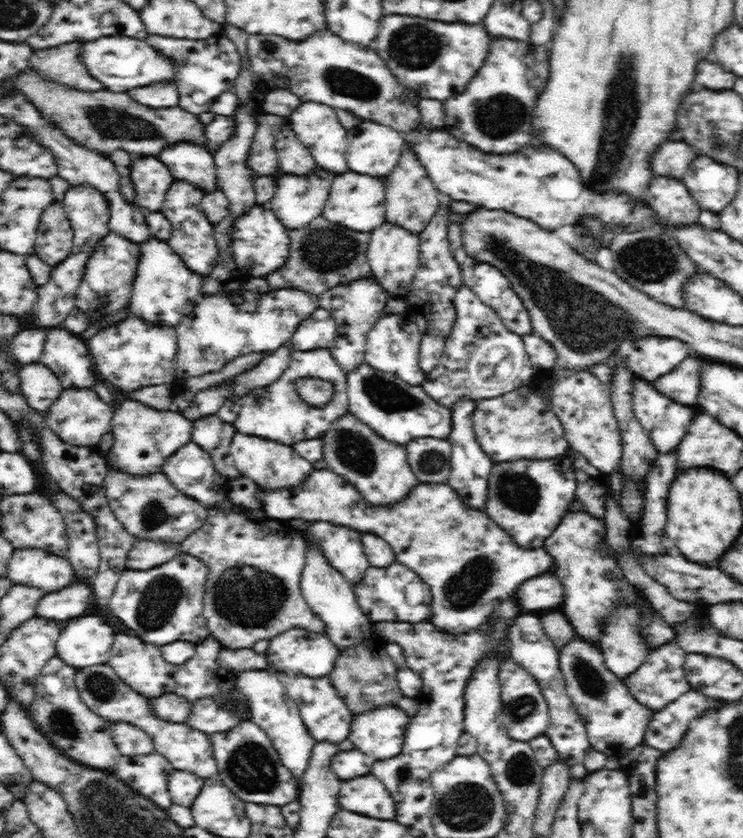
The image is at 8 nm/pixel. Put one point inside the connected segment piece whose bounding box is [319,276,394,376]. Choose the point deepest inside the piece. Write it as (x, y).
(355, 307)

